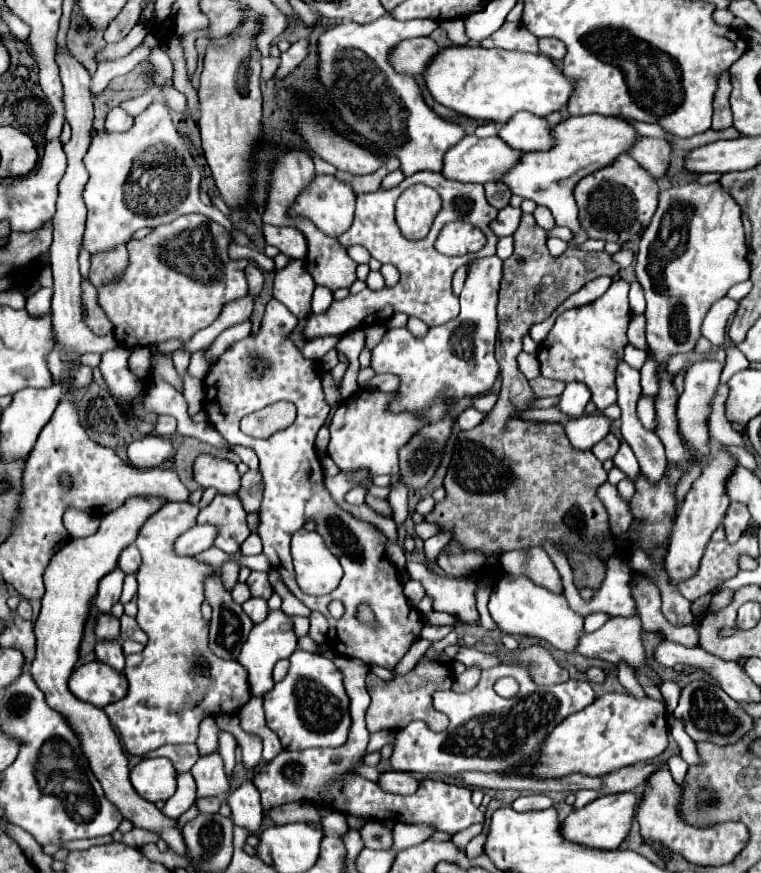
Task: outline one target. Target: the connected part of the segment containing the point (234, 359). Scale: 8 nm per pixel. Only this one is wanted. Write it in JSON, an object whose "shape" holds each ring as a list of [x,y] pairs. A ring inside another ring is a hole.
{"shape":[[[277,299],[267,303],[263,325],[257,335],[249,335],[247,339],[235,343],[223,357],[211,365],[205,387],[207,401],[205,411],[213,427],[231,443],[251,447],[259,457],[259,471],[263,477],[263,503],[259,509],[261,525],[259,537],[263,541],[263,553],[269,557],[271,565],[281,573],[283,583],[289,591],[305,603],[309,609],[323,613],[329,619],[327,641],[331,647],[349,657],[357,657],[367,665],[381,665],[393,669],[403,655],[409,651],[411,643],[419,637],[423,627],[423,617],[417,609],[411,609],[403,595],[403,587],[399,585],[397,569],[385,559],[385,535],[373,529],[369,523],[355,519],[351,513],[339,509],[329,493],[321,485],[323,469],[315,451],[315,435],[323,427],[329,405],[325,401],[325,393],[319,377],[319,363],[309,361],[301,355],[301,351],[291,343],[289,333],[297,325],[295,315]],[[275,401],[291,401],[297,407],[297,419],[291,427],[277,431],[269,439],[255,439],[239,429],[241,417],[263,409]],[[315,517],[317,533],[325,539],[333,555],[339,557],[345,575],[335,591],[323,597],[311,597],[303,593],[295,581],[295,569],[291,565],[291,535],[303,527],[307,519]],[[331,599],[341,599],[345,605],[345,615],[341,619],[333,619],[327,611],[327,603]],[[361,601],[369,601],[379,629],[365,627],[355,619],[355,607]],[[415,631],[415,639],[405,639]]]}

